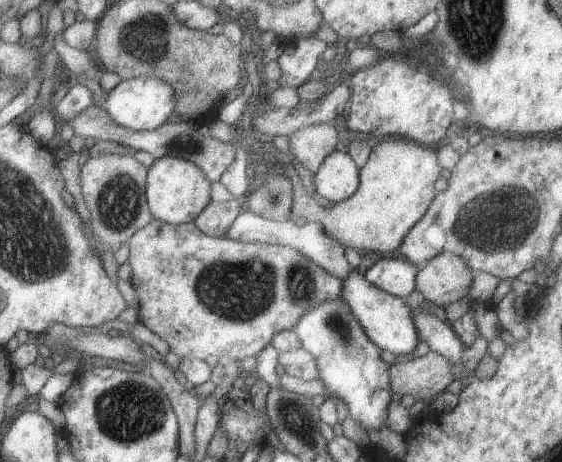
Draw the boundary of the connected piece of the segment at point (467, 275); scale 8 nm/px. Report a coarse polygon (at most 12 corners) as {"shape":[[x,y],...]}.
{"shape":[[444,251],[418,270],[415,288],[438,307],[468,295],[473,271]]}

